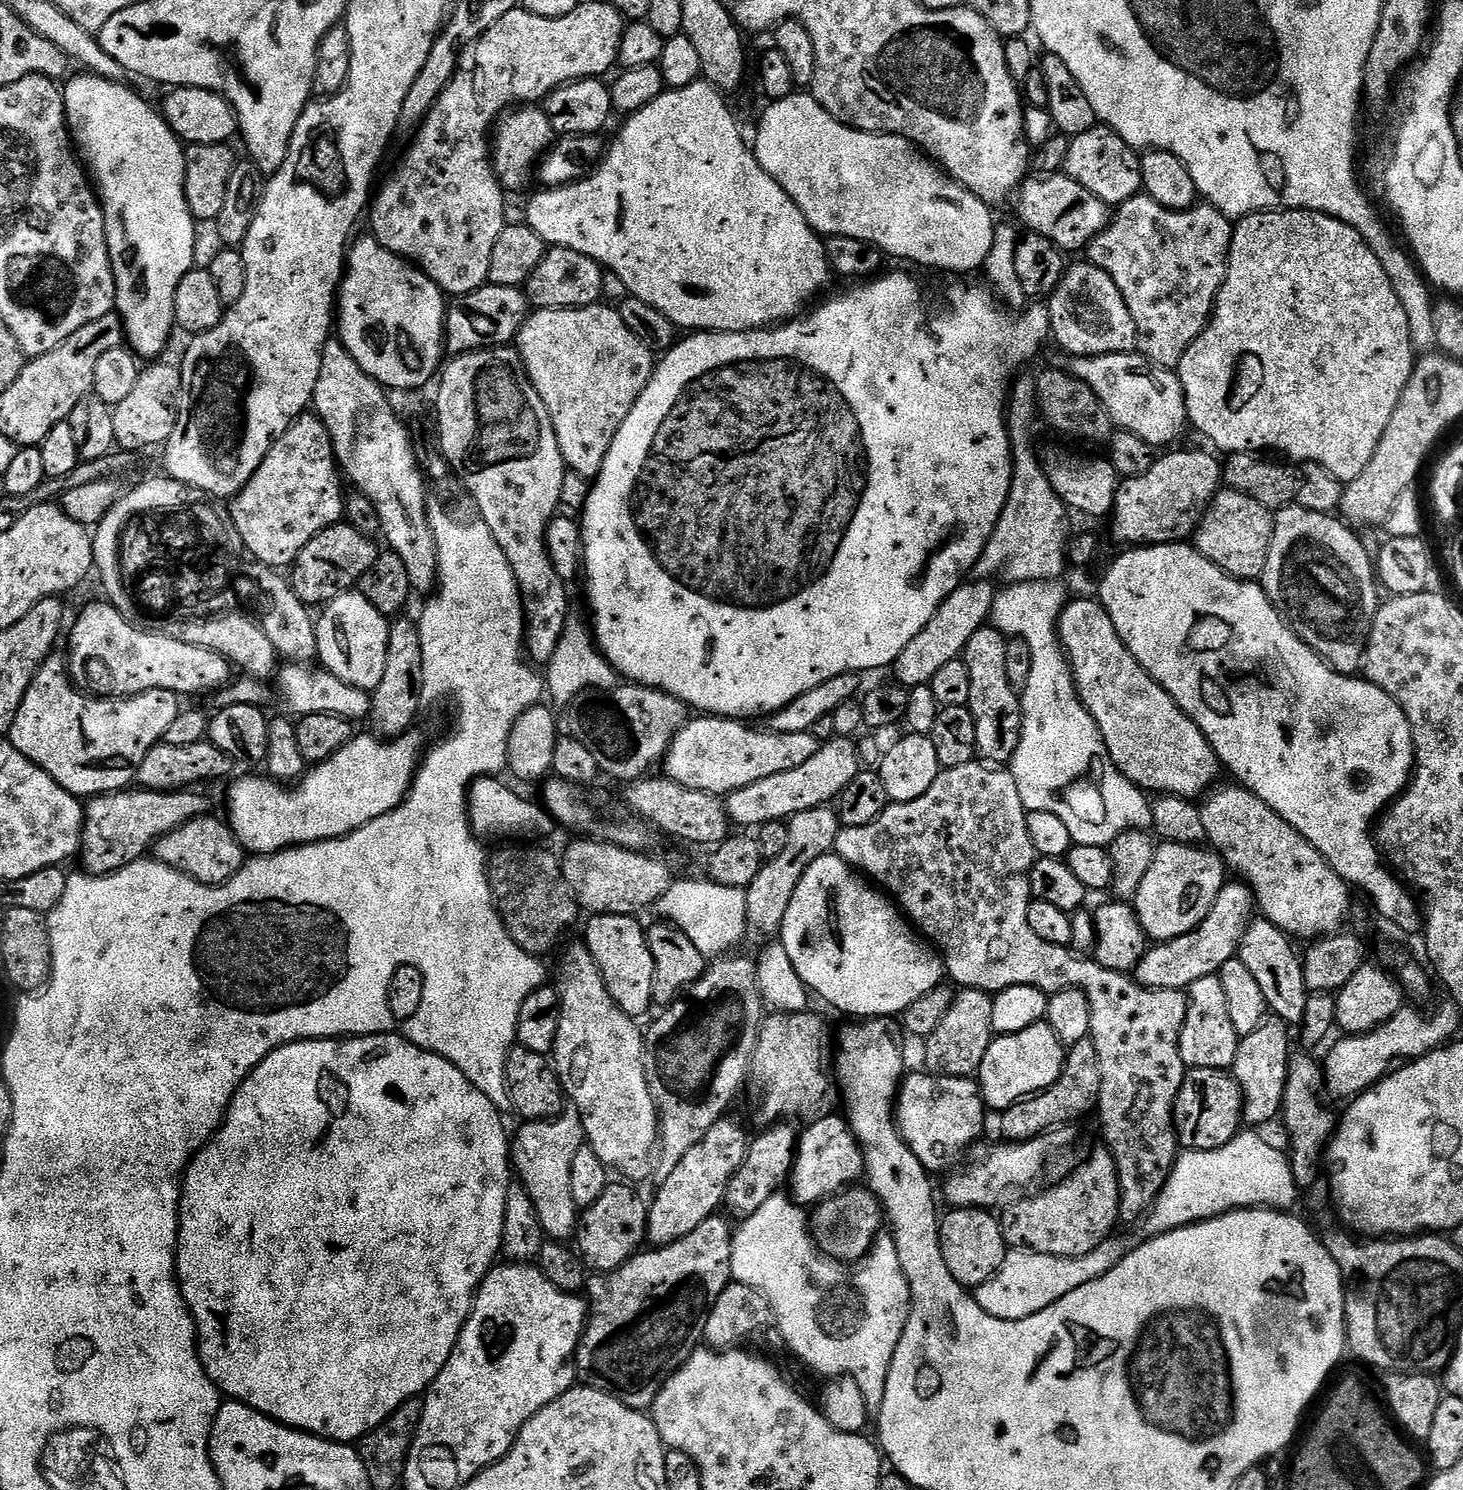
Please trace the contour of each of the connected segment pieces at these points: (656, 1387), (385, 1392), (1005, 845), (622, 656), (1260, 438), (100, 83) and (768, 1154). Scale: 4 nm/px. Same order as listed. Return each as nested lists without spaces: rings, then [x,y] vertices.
[[[717,1214],[706,1218],[706,1222],[690,1230],[686,1238],[678,1238],[678,1242],[651,1250],[641,1250],[618,1266],[618,1270],[601,1272],[589,1279],[586,1285],[586,1300],[590,1305],[588,1323],[584,1325],[575,1358],[576,1375],[583,1387],[602,1390],[631,1408],[651,1409],[664,1383],[701,1347],[710,1310],[714,1302],[718,1302],[722,1290],[733,1283],[734,1228],[722,1217]]]
[[[400,1034],[382,1036],[358,1036],[355,1038],[329,1038],[326,1040],[295,1040],[293,1044],[283,1044],[268,1055],[240,1084],[240,1089],[224,1115],[224,1122],[216,1135],[192,1157],[184,1169],[184,1179],[180,1186],[180,1229],[176,1243],[176,1282],[188,1307],[188,1313],[196,1323],[196,1343],[200,1361],[206,1374],[225,1397],[239,1400],[240,1403],[258,1410],[262,1415],[294,1428],[298,1432],[309,1432],[324,1440],[335,1440],[338,1444],[352,1444],[362,1439],[366,1433],[373,1432],[384,1419],[399,1410],[406,1401],[427,1393],[438,1374],[448,1365],[461,1330],[472,1313],[472,1304],[480,1291],[480,1284],[488,1277],[501,1255],[502,1226],[506,1218],[506,1194],[514,1184],[514,1169],[510,1163],[510,1132],[504,1129],[505,1117],[496,1109],[494,1102],[475,1088],[446,1058],[436,1052],[427,1052],[408,1043]]]
[[[973,762],[966,766],[943,769],[939,778],[934,782],[934,786],[930,786],[930,790],[926,790],[926,794],[922,794],[922,798],[914,798],[914,802],[906,802],[905,804],[889,803],[888,809],[874,822],[870,822],[870,826],[841,827],[834,852],[835,855],[841,856],[849,866],[859,870],[865,877],[875,881],[881,889],[890,893],[891,899],[895,901],[905,917],[938,949],[950,980],[952,976],[951,983],[953,985],[960,988],[977,988],[989,994],[1001,992],[1010,986],[1034,986],[1049,994],[1061,992],[1063,988],[1081,988],[1084,991],[1090,1002],[1090,1030],[1092,1031],[1090,1038],[1094,1042],[1094,1050],[1098,1050],[1098,1070],[1102,1070],[1098,1113],[1100,1112],[1100,1124],[1104,1127],[1105,1141],[1103,1140],[1103,1143],[1116,1160],[1116,1173],[1120,1183],[1119,1223],[1121,1225],[1139,1225],[1148,1215],[1158,1194],[1162,1194],[1172,1173],[1172,1165],[1175,1164],[1178,1155],[1176,1128],[1172,1125],[1172,1106],[1176,1101],[1186,1071],[1178,1050],[1178,1042],[1182,1034],[1182,1026],[1186,1022],[1188,997],[1178,988],[1141,988],[1140,983],[1129,973],[1106,970],[1101,964],[1096,963],[1095,959],[1081,958],[1072,951],[1071,947],[1054,946],[1050,942],[1042,942],[1042,938],[1038,938],[1038,934],[1034,934],[1034,930],[1030,930],[1030,922],[1028,921],[1030,878],[1028,871],[1036,865],[1038,857],[1034,850],[1034,842],[1030,842],[1030,830],[1026,830],[1027,817],[1028,812],[1022,802],[1022,794],[1018,794],[1018,782],[1014,782],[1011,771],[1004,766],[989,766],[984,762]]]
[[[887,272],[875,278],[865,279],[863,282],[853,283],[856,284],[853,288],[838,293],[833,300],[828,300],[825,304],[817,303],[815,305],[817,308],[812,313],[809,311],[799,318],[767,328],[754,328],[751,332],[697,331],[695,334],[685,335],[688,336],[685,340],[683,337],[659,357],[646,390],[642,390],[636,405],[632,407],[630,414],[626,414],[626,422],[622,422],[618,434],[614,434],[614,442],[610,442],[610,454],[606,454],[606,462],[602,462],[602,470],[596,479],[591,481],[589,488],[592,489],[588,492],[588,501],[584,504],[584,520],[582,519],[580,524],[580,533],[584,539],[582,572],[585,577],[588,575],[588,604],[592,607],[590,623],[594,629],[596,646],[600,653],[616,667],[617,673],[625,681],[645,684],[648,688],[660,688],[700,714],[725,718],[748,718],[744,716],[760,716],[763,712],[765,714],[777,712],[790,702],[794,702],[794,698],[806,694],[806,690],[814,690],[814,686],[822,686],[822,682],[830,682],[830,678],[838,678],[838,674],[847,672],[865,674],[864,672],[870,671],[871,668],[884,668],[887,664],[888,667],[895,665],[898,654],[906,650],[910,638],[914,638],[914,634],[921,632],[926,622],[934,618],[941,602],[961,584],[982,557],[983,550],[986,549],[986,544],[994,532],[995,524],[1006,506],[1007,495],[1010,494],[1012,448],[1008,437],[1006,415],[1010,385],[1018,369],[1024,366],[1019,364],[1034,359],[1039,354],[1040,347],[1046,342],[1049,343],[1048,314],[1041,309],[1039,312],[1036,309],[1039,307],[1036,306],[1021,311],[1019,315],[1013,314],[1006,310],[1005,305],[997,299],[993,289],[983,283],[982,285],[956,284],[948,292],[948,304],[928,304],[928,296],[924,293],[923,286],[910,273]]]
[[[1269,210],[1251,212],[1233,227],[1226,282],[1220,287],[1212,319],[1204,333],[1191,344],[1186,354],[1182,354],[1178,375],[1184,391],[1188,424],[1196,427],[1213,444],[1213,449],[1221,448],[1224,454],[1264,454],[1269,448],[1272,452],[1281,452],[1284,455],[1281,457],[1289,461],[1322,466],[1330,470],[1334,478],[1347,482],[1358,478],[1358,474],[1366,470],[1366,462],[1374,458],[1374,450],[1378,450],[1378,442],[1382,442],[1382,434],[1386,434],[1386,426],[1390,426],[1390,418],[1394,418],[1398,398],[1402,398],[1402,390],[1406,390],[1406,382],[1410,382],[1413,363],[1414,349],[1406,310],[1402,310],[1402,302],[1398,302],[1398,294],[1394,294],[1394,286],[1390,286],[1390,278],[1386,278],[1386,270],[1382,270],[1382,262],[1378,262],[1362,234],[1346,222],[1321,212]]]
[[[93,74],[79,75],[73,75],[67,81],[69,84],[63,85],[64,113],[73,145],[94,181],[100,208],[104,211],[106,242],[116,283],[115,311],[124,324],[124,334],[131,351],[140,358],[156,358],[174,333],[174,294],[178,294],[178,282],[182,282],[184,275],[191,272],[197,263],[198,221],[192,216],[184,193],[185,145],[172,133],[163,115],[157,109],[155,112],[136,93],[135,87]]]
[[[777,1122],[765,1127],[760,1137],[753,1139],[748,1146],[748,1153],[742,1166],[734,1174],[730,1186],[724,1195],[724,1204],[739,1218],[753,1216],[762,1206],[762,1202],[770,1202],[772,1196],[781,1191],[792,1172],[798,1147],[798,1128],[792,1122]]]

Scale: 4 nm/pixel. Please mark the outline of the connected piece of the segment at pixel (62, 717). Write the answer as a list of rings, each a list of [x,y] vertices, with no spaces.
[[[53,654],[44,661],[34,682],[30,682],[30,690],[26,690],[26,698],[16,711],[10,739],[17,750],[30,758],[30,762],[46,770],[58,786],[77,798],[91,798],[103,792],[127,789],[136,779],[142,758],[146,758],[155,744],[163,741],[166,730],[174,723],[174,718],[178,718],[180,711],[181,697],[170,690],[150,690],[127,698],[97,698],[85,694],[72,683],[65,657]]]

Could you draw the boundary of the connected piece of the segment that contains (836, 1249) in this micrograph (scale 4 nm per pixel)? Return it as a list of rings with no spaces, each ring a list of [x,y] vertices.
[[[853,1186],[815,1205],[810,1216],[810,1235],[825,1256],[855,1262],[871,1249],[874,1238],[881,1235],[880,1223],[883,1225],[885,1220],[883,1207],[874,1193],[867,1187]]]

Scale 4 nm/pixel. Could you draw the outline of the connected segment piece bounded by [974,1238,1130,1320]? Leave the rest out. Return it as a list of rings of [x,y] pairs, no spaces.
[[[1116,1239],[1105,1240],[1102,1246],[1098,1246],[1098,1250],[1085,1256],[1077,1256],[1075,1260],[1037,1252],[1010,1250],[1002,1262],[998,1275],[993,1280],[987,1280],[981,1288],[975,1289],[974,1295],[978,1306],[982,1306],[982,1310],[986,1310],[986,1314],[990,1314],[994,1318],[1003,1320],[1030,1318],[1030,1314],[1038,1314],[1038,1310],[1046,1310],[1046,1306],[1054,1306],[1054,1302],[1058,1302],[1058,1298],[1066,1298],[1066,1294],[1070,1294],[1070,1290],[1078,1290],[1078,1286],[1086,1286],[1086,1282],[1094,1282],[1102,1274],[1114,1270],[1114,1266],[1118,1266],[1118,1262],[1122,1262],[1124,1255],[1130,1251],[1130,1244]]]

